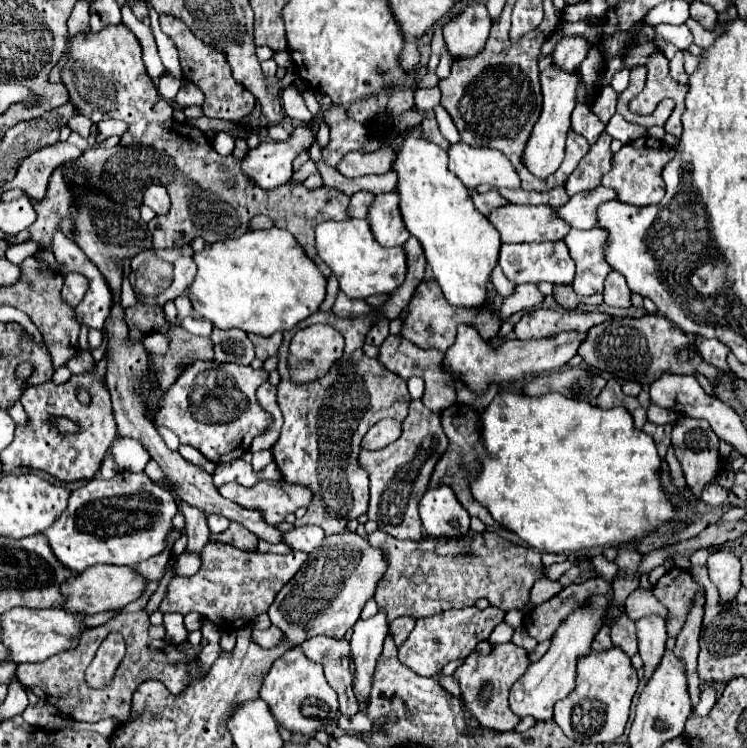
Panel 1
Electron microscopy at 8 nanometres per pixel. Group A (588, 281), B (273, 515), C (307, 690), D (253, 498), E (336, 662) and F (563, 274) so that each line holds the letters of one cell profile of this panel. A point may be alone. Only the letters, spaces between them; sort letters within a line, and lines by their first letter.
A
B D
C
E
F

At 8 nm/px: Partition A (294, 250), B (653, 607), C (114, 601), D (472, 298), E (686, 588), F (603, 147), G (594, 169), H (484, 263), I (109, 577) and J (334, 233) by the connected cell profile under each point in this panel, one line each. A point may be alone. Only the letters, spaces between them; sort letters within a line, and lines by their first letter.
A
B
C I
D H
E
F G
J

